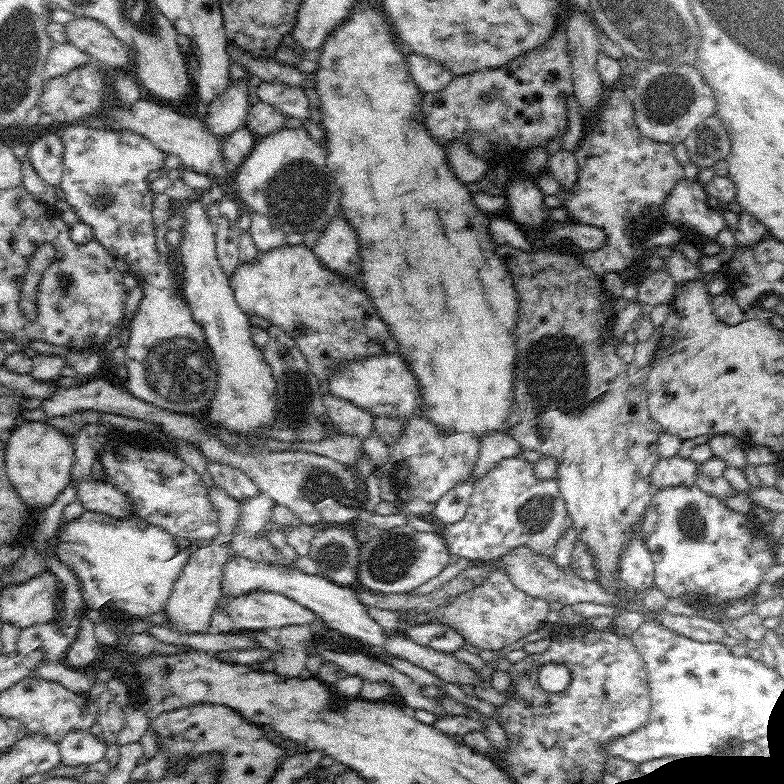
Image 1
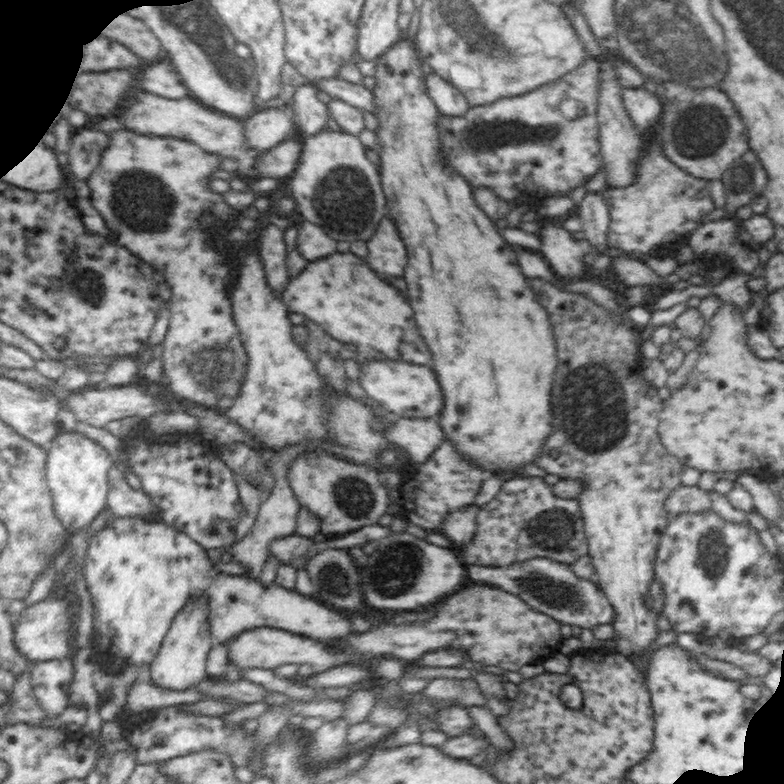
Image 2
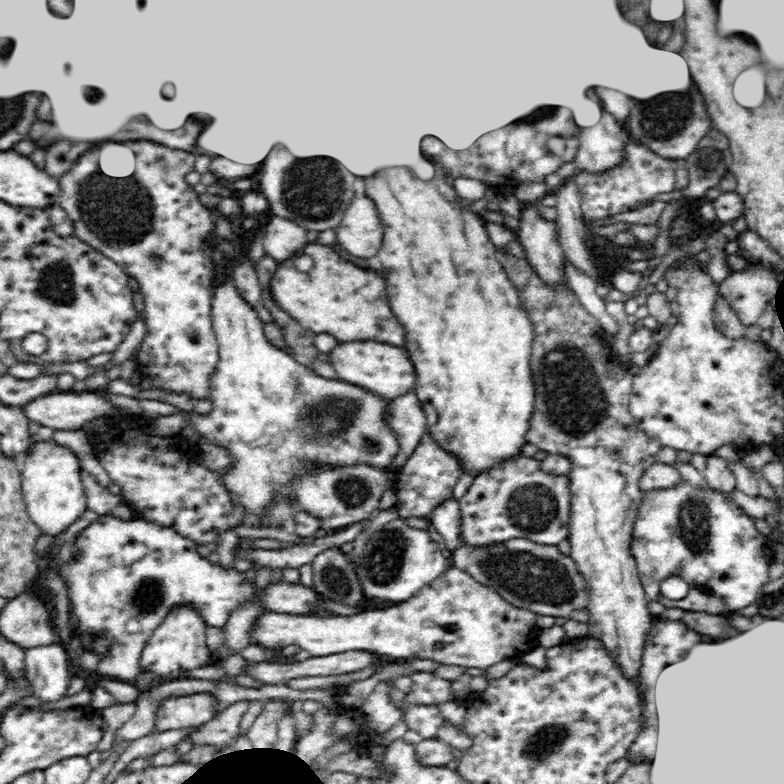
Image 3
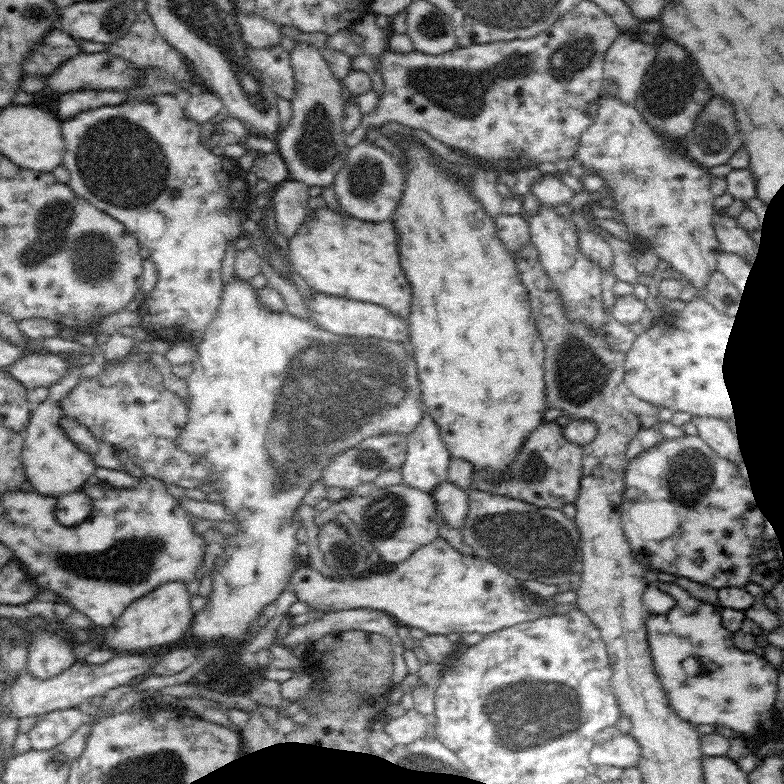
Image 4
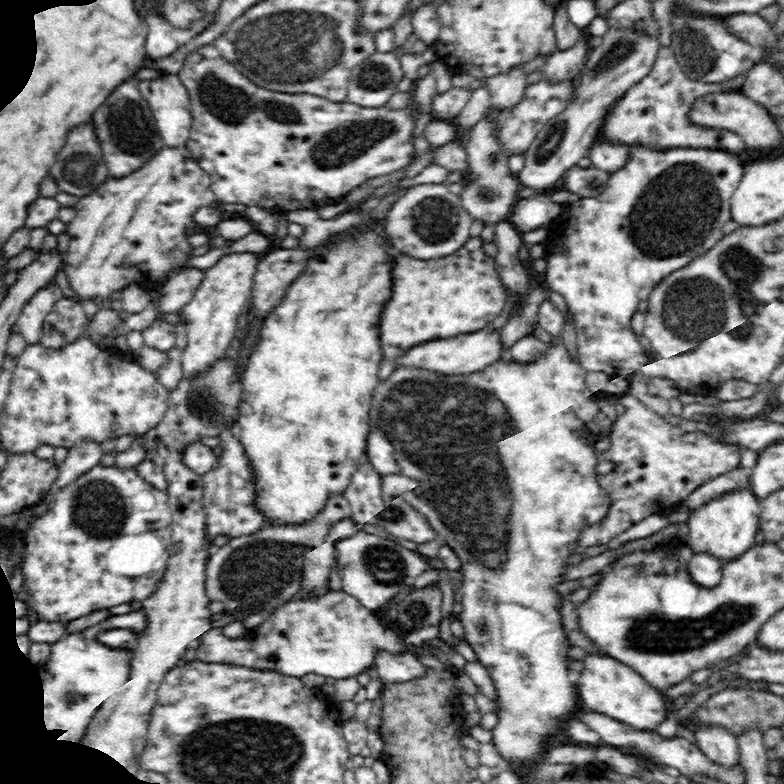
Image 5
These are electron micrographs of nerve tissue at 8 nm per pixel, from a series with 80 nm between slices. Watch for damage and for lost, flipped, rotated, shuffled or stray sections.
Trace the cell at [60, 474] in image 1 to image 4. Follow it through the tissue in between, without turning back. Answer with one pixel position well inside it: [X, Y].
[53, 465]

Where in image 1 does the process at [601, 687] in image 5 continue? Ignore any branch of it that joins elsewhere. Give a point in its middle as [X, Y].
[198, 592]

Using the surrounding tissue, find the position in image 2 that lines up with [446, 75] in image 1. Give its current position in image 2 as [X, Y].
[467, 101]

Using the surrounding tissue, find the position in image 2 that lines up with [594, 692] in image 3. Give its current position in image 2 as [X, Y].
[611, 708]

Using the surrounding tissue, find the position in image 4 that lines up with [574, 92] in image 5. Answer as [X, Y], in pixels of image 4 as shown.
[239, 53]

